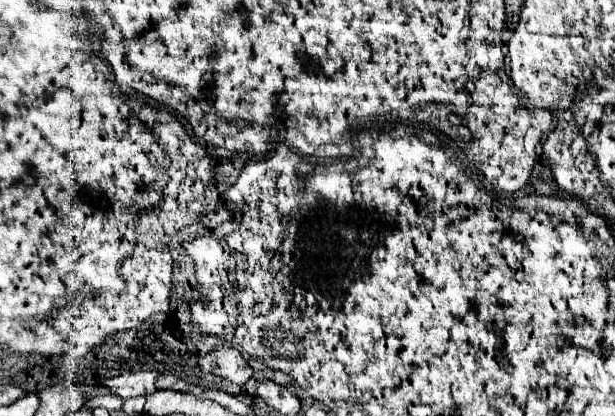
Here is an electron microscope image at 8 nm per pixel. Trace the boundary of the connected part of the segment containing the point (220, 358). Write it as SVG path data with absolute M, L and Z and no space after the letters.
M218 347L200 359L202 373L224 377L236 385L244 385L252 377L252 367L234 347Z

